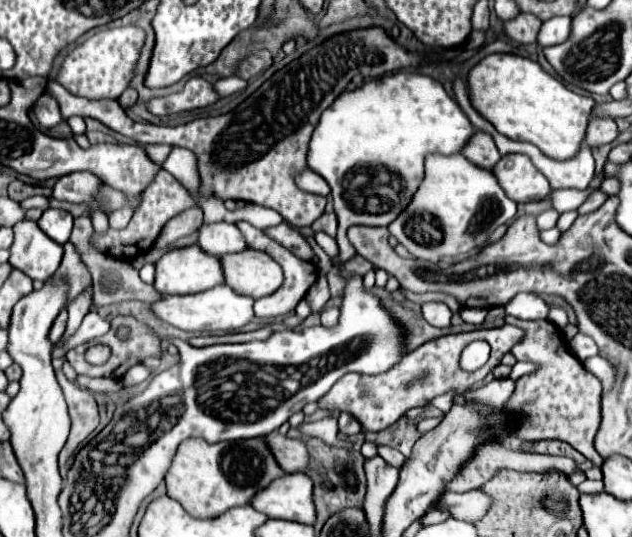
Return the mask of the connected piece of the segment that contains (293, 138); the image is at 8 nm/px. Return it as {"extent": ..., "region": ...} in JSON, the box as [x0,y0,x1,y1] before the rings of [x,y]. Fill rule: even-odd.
{"extent":[47,27,421,229],"region":[[[379,27],[335,35],[287,67],[279,69],[237,109],[217,117],[195,119],[177,127],[137,123],[127,117],[125,109],[117,101],[89,101],[69,93],[55,81],[51,81],[47,87],[49,93],[59,101],[65,119],[73,115],[91,117],[139,143],[167,143],[191,149],[197,157],[197,169],[201,177],[199,193],[203,197],[263,205],[275,209],[289,225],[299,229],[309,227],[325,209],[325,197],[307,193],[293,181],[293,177],[307,167],[305,157],[309,139],[319,123],[321,113],[341,95],[341,91],[345,91],[349,81],[361,73],[361,63],[365,65],[365,77],[381,77],[409,65],[419,65],[421,61],[421,55],[399,47]]]}

